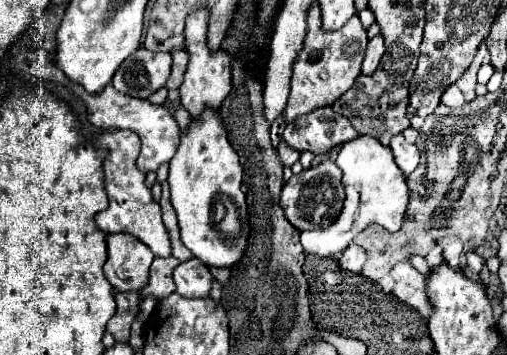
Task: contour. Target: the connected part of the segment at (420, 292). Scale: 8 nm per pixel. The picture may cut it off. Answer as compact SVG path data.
M403 261L403 263L397 263L393 267L391 277L397 281L397 287L395 287L393 293L403 303L417 309L421 313L421 317L427 321L433 315L433 303L427 297L427 279L425 279L425 275L421 275L411 263Z

